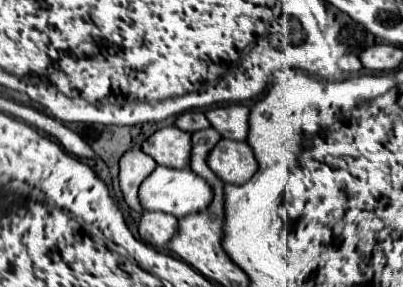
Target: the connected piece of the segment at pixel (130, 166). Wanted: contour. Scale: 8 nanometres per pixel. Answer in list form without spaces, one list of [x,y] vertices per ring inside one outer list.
[[[132,148],[120,158],[120,188],[128,206],[136,212],[142,212],[142,206],[138,202],[138,186],[154,166],[154,160],[140,148]]]

